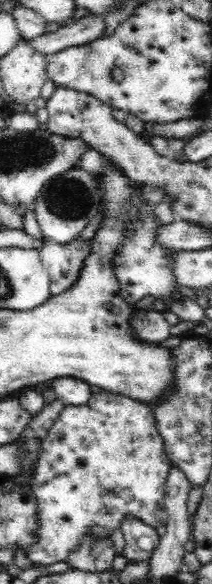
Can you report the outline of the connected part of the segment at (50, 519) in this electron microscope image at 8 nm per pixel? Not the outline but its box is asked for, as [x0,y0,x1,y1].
[26,391,172,566]

